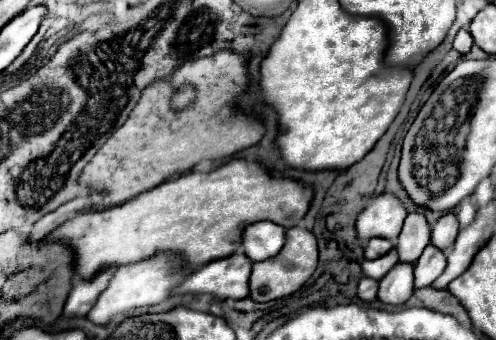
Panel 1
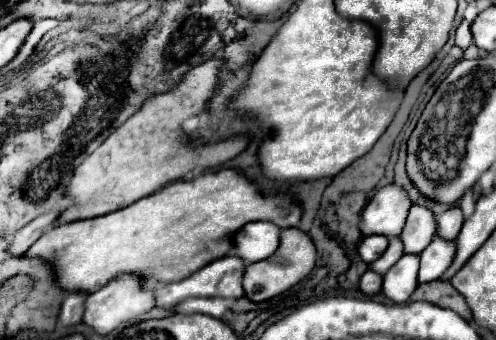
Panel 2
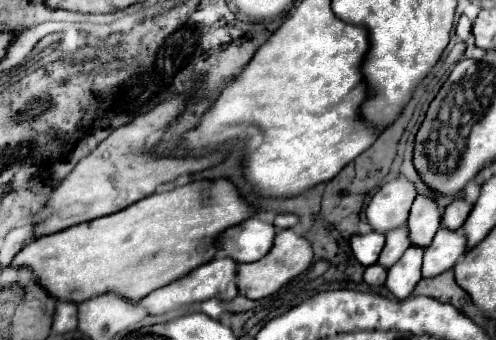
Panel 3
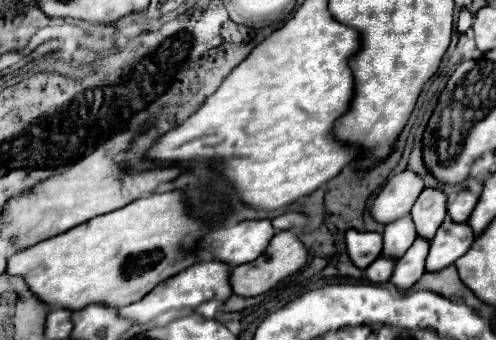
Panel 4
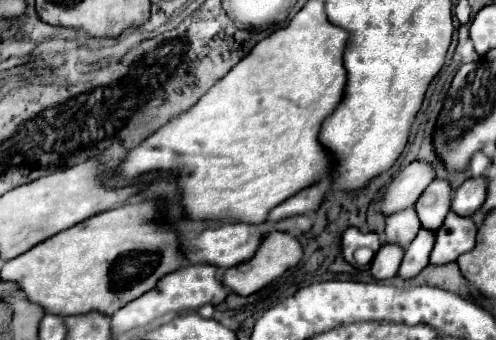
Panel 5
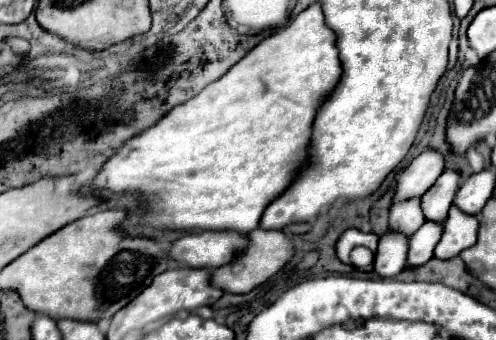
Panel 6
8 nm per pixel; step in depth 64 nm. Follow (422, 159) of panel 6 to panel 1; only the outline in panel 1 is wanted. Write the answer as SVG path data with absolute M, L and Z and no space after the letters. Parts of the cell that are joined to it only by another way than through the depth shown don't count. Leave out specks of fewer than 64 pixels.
M390 192L380 194L358 216L356 232L358 232L360 244L366 244L374 236L388 238L394 242L396 236L400 234L406 214L408 212L406 212L404 204L394 194L390 194Z

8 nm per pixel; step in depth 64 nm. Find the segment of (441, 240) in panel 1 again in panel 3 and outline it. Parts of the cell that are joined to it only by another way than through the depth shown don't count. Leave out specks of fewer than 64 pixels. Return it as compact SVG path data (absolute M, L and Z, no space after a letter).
M458 196L452 200L452 204L446 206L446 210L442 214L442 224L446 224L450 230L456 230L464 224L470 210L472 210L472 204L466 202L464 196Z

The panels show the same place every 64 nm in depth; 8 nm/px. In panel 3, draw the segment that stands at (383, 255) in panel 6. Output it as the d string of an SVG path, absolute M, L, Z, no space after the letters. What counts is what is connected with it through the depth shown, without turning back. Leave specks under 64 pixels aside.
M372 264L364 270L364 282L370 286L380 286L386 282L386 274L388 274L388 268L380 264Z

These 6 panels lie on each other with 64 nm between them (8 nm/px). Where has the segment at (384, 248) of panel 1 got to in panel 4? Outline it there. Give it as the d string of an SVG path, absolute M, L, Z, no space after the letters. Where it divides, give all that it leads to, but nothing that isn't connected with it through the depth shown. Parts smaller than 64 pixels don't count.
M346 232L346 250L350 260L360 268L366 270L382 252L382 234L378 232Z

